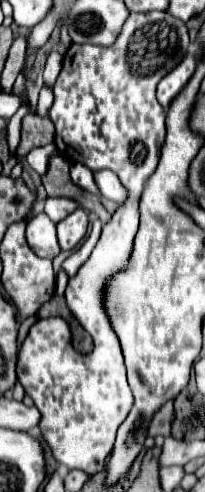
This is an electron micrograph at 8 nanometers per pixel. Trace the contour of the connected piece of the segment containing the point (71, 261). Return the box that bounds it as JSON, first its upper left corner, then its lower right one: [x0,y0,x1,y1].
[62,218,102,278]

